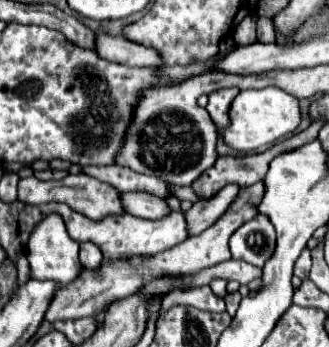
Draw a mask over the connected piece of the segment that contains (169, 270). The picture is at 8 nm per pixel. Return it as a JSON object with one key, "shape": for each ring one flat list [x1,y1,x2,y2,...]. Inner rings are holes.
{"shape":[[262,182,240,188,238,196,234,198,234,202,226,210,226,214,222,214,222,218,218,218,218,222,214,222,214,226,210,226,210,230,204,230,200,236,188,238,188,240,180,242,178,246,164,250,162,254,142,256,142,258,134,256,132,260,126,260,126,262,124,260,104,260,98,270,84,270,76,282,72,282,70,286,66,286,54,294,44,320,54,324,56,320,76,320,76,318,84,318,84,316,94,316,94,314,98,314,98,310,104,310,106,306,110,306,112,302,116,302,120,298,132,296,142,286,146,286,148,282,152,282,160,276,190,274,190,272,198,272,202,268,214,266,218,262,230,260,232,258,230,248,228,248,230,234,234,234,234,230,238,230,238,226,242,226,242,222,248,222,250,218,254,218,258,214,258,202,262,200,262,194,264,194]]}

